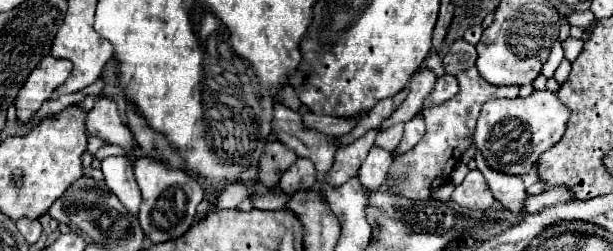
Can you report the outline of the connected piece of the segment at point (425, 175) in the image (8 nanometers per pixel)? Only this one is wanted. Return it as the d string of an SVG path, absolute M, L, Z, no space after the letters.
M475 67L459 71L459 93L441 105L423 109L427 133L409 153L395 159L389 167L389 177L393 179L393 183L397 183L399 195L411 201L429 199L431 191L447 181L449 173L457 167L461 155L471 147L471 135L475 131L475 123L483 103L507 95L519 95L519 87L495 87L487 83Z

